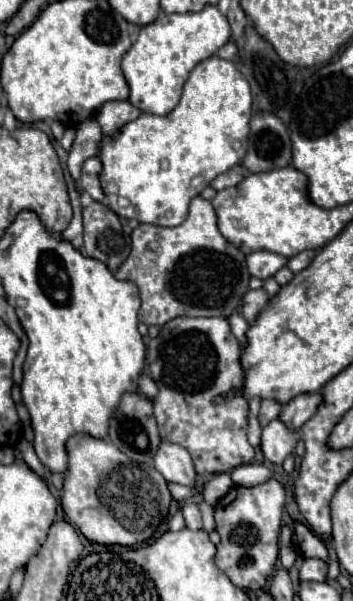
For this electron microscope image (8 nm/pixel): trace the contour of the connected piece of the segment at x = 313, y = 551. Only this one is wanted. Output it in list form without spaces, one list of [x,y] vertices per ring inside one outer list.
[[[296,524],[296,530],[294,530],[294,544],[298,546],[298,550],[302,552],[304,558],[320,558],[320,560],[324,560],[326,564],[330,564],[326,544],[324,544],[308,526]]]

